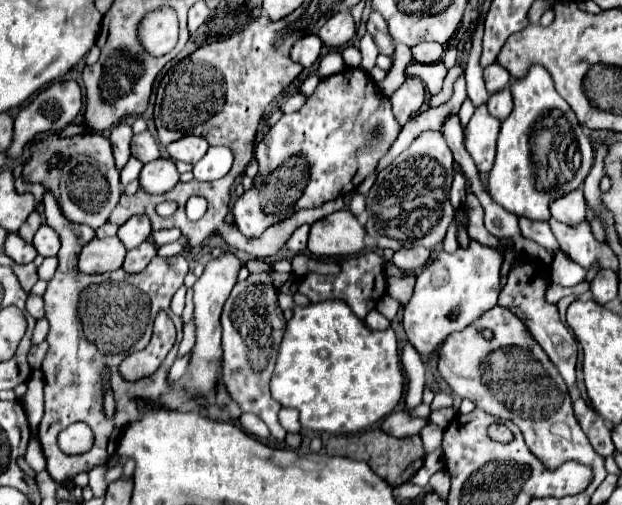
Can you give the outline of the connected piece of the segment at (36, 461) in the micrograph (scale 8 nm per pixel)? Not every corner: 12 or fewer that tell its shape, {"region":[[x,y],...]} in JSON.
{"region":[[31,438],[25,460],[39,474],[45,470],[45,456],[39,438]]}

